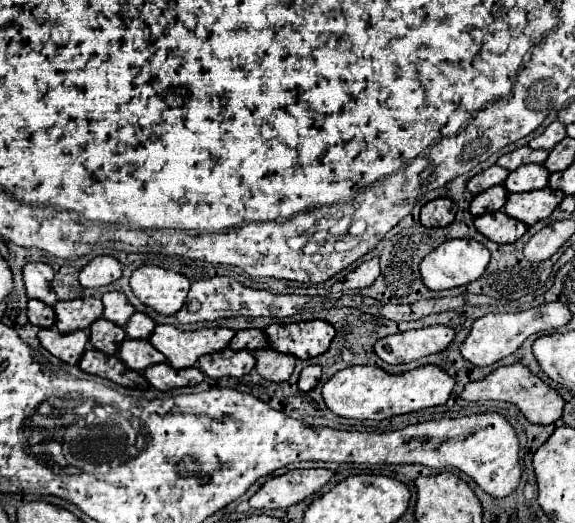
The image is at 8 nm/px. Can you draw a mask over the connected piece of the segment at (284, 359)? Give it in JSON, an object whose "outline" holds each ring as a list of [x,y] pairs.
{"outline":[[[270,347],[266,349],[258,349],[252,353],[256,357],[256,371],[258,375],[262,375],[268,381],[288,381],[290,373],[294,371],[294,355],[282,355]]]}

